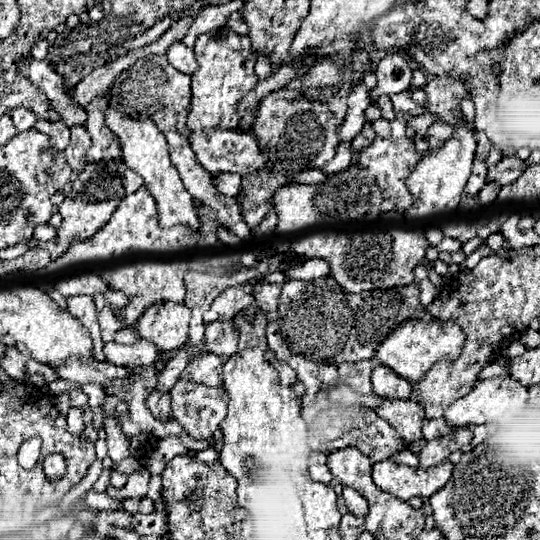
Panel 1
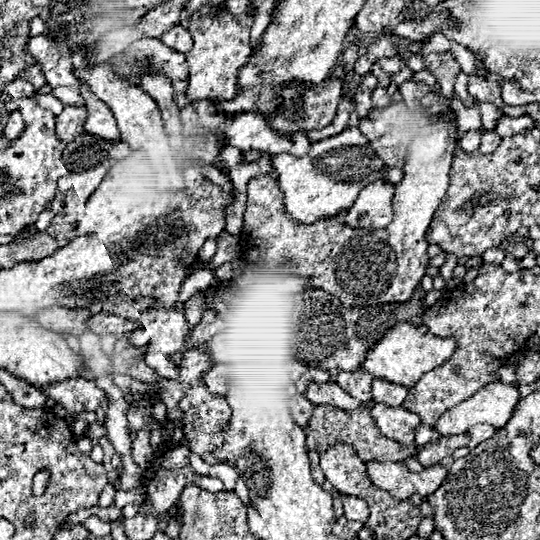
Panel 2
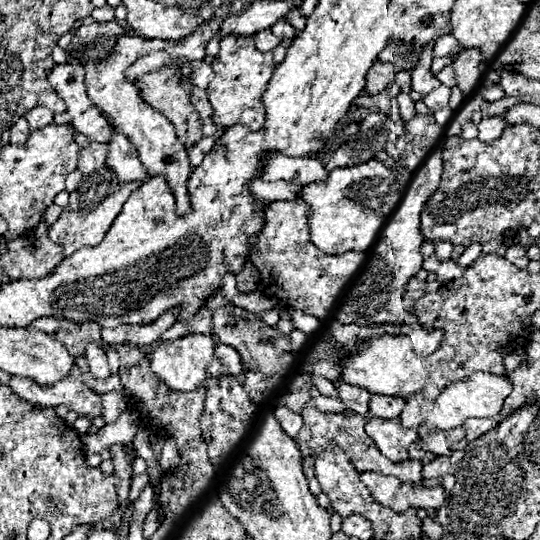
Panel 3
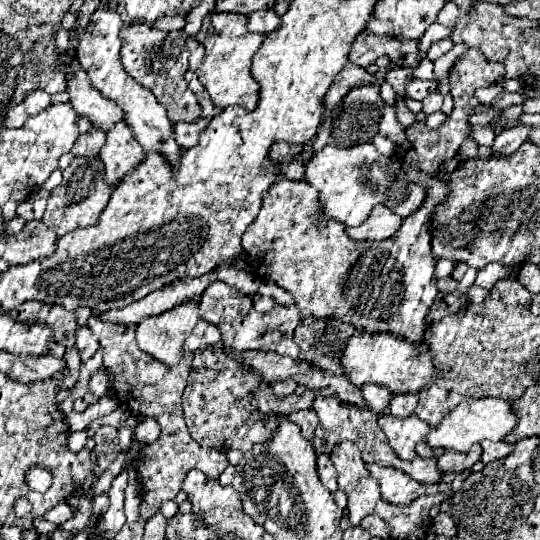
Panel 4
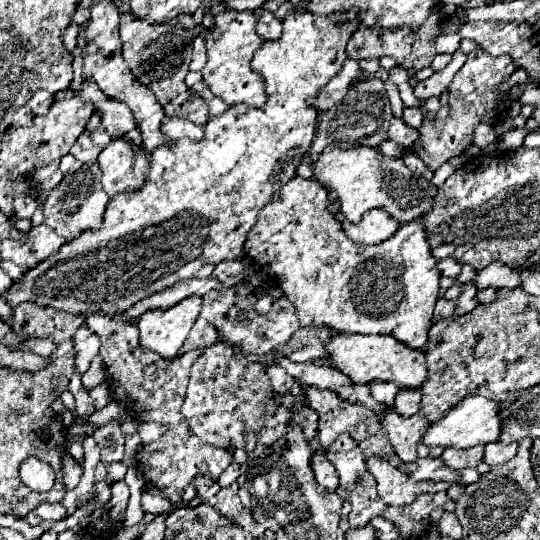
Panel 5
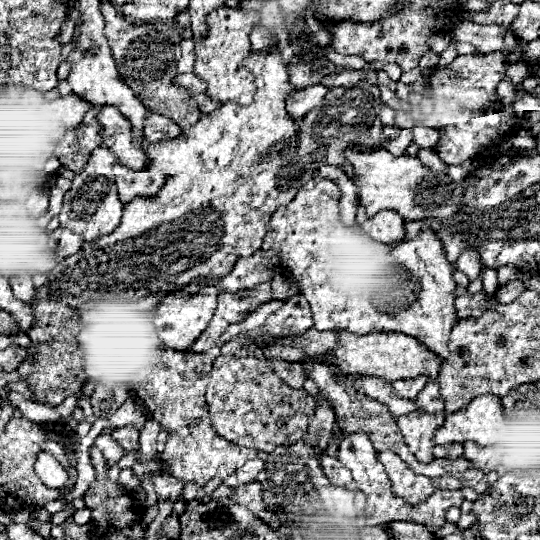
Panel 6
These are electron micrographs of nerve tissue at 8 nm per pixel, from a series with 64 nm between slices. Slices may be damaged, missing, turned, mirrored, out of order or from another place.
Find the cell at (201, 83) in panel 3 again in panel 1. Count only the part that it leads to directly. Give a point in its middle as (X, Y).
(182, 58)

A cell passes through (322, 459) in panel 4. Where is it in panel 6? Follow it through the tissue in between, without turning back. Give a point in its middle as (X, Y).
(334, 469)

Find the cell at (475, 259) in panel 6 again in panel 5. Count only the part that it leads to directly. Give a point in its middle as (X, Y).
(450, 268)

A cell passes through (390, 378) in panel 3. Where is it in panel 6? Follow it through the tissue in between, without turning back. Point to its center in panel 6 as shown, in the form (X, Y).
(394, 356)

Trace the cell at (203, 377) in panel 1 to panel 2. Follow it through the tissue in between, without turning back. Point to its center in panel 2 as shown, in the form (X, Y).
(218, 379)

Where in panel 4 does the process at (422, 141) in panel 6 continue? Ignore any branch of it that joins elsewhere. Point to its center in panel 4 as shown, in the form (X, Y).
(390, 127)

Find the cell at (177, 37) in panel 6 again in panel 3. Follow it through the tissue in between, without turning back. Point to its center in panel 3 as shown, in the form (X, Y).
(167, 90)

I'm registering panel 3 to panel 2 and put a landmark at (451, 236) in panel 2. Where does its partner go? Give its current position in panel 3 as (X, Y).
(445, 227)

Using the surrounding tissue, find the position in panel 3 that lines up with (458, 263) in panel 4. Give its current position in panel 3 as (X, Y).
(445, 242)

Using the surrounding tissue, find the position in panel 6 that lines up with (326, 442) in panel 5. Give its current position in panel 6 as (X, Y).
(341, 441)

